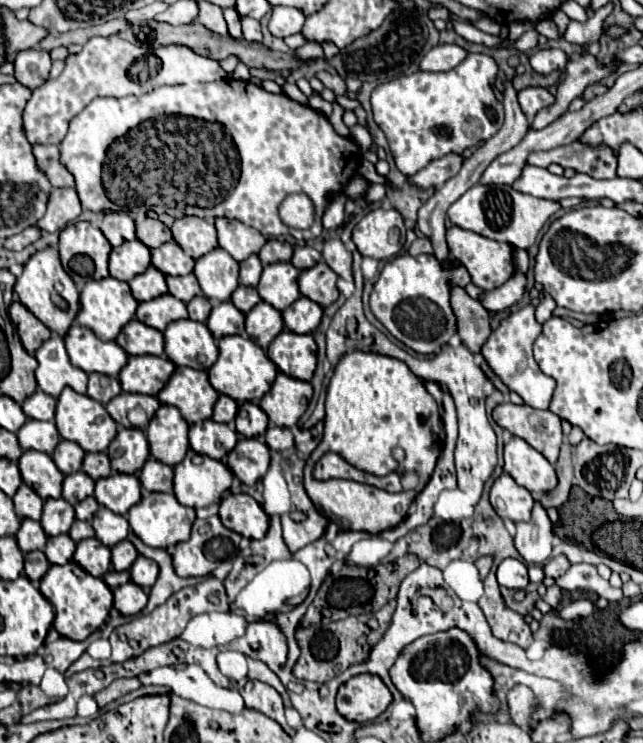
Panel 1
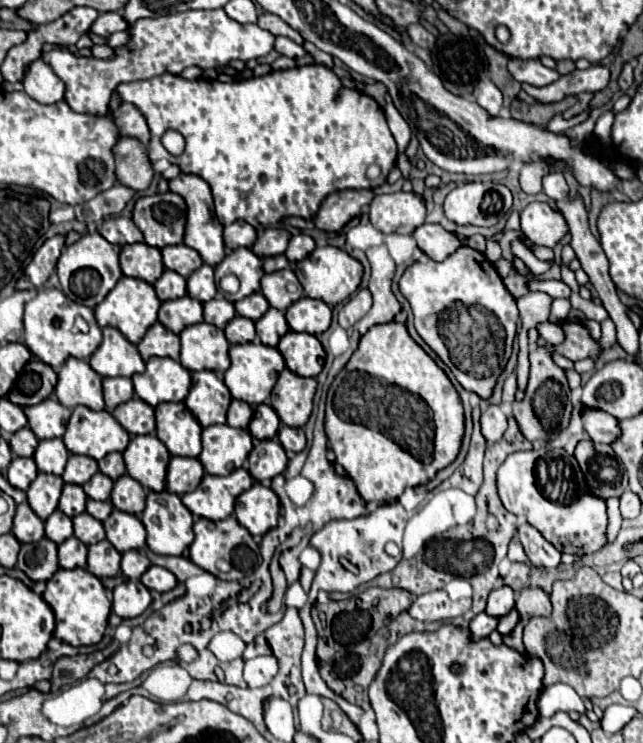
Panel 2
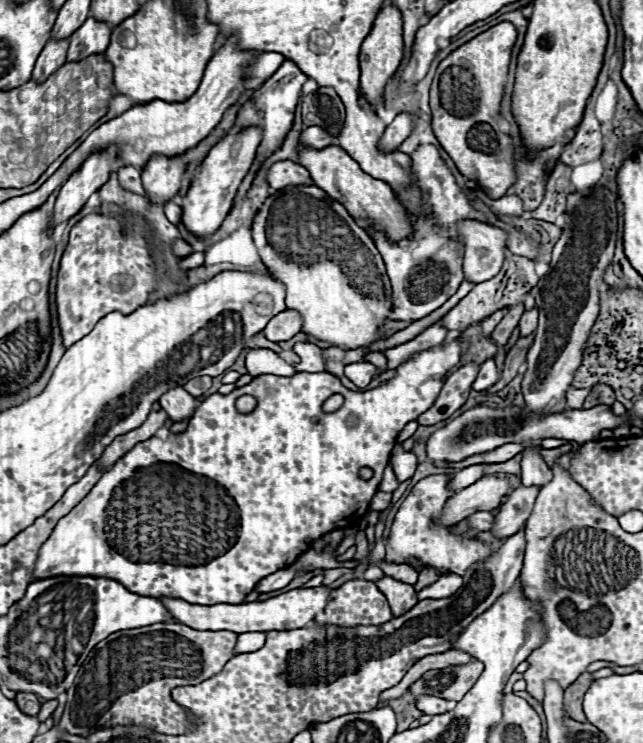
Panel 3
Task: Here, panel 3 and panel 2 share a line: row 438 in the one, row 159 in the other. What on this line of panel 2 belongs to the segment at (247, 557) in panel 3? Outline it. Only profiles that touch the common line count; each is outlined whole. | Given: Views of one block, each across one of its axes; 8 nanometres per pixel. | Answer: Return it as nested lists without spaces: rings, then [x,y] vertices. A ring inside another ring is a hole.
[[[308,64],[308,66],[296,66],[292,70],[272,70],[268,72],[266,76],[254,76],[254,78],[246,78],[246,80],[240,80],[240,82],[220,82],[220,80],[210,80],[210,78],[196,78],[196,80],[186,80],[178,74],[160,74],[158,78],[148,78],[148,80],[142,80],[142,82],[124,82],[116,88],[116,94],[120,96],[122,102],[130,102],[134,104],[146,118],[148,126],[150,126],[150,142],[146,146],[146,152],[148,152],[148,158],[150,158],[150,164],[166,158],[170,164],[176,164],[180,168],[180,172],[184,174],[196,174],[200,176],[202,180],[208,182],[210,190],[212,190],[212,198],[214,198],[214,204],[216,204],[216,216],[218,220],[226,226],[230,222],[236,222],[236,220],[244,220],[248,224],[255,228],[261,226],[269,227],[280,224],[284,218],[288,216],[300,216],[304,220],[312,220],[314,214],[318,212],[322,200],[328,196],[328,194],[334,194],[334,192],[340,192],[340,190],[372,190],[376,186],[380,186],[388,172],[394,168],[396,164],[396,140],[386,124],[386,116],[382,112],[382,108],[376,104],[374,98],[366,96],[364,92],[360,90],[352,90],[352,88],[346,88],[342,86],[340,78],[326,66],[322,64]],[[168,128],[176,128],[184,140],[186,140],[186,150],[180,154],[180,156],[172,156],[160,142],[162,134],[168,130]],[[370,164],[378,164],[380,170],[382,170],[382,176],[380,180],[368,180],[366,178],[366,168]]]

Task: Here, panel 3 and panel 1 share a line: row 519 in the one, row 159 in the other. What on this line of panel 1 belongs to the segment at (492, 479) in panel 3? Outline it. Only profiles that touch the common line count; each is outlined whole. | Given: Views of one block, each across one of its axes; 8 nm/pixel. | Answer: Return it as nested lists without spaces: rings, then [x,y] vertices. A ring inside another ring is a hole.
[[[448,154],[440,160],[434,160],[430,162],[426,168],[418,170],[418,174],[414,174],[410,180],[412,184],[420,186],[420,188],[440,188],[446,180],[450,180],[452,176],[456,176],[462,168],[462,162],[464,158],[460,154]]]

